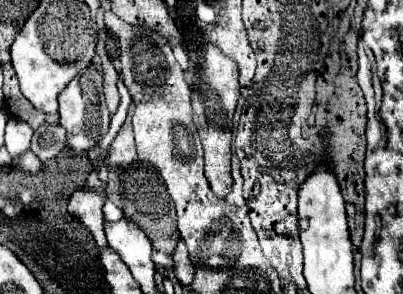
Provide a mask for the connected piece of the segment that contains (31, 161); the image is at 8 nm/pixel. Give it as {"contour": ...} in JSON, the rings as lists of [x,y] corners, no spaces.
{"contour":[[[27,151],[25,155],[20,156],[17,168],[27,169],[27,171],[39,171],[41,169],[41,161],[31,151]]]}

